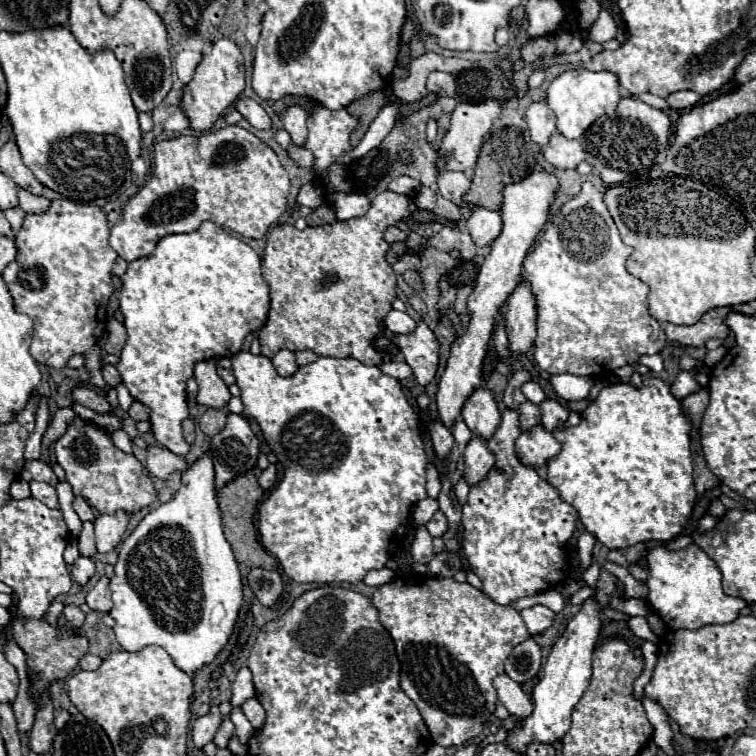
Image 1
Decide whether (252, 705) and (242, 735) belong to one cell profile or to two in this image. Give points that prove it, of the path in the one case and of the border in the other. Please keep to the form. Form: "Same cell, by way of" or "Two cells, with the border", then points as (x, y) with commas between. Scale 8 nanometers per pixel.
Two cells, with the border (240, 707), (242, 709), (242, 712), (244, 713), (244, 716), (248, 718), (250, 724), (252, 724), (255, 730)

